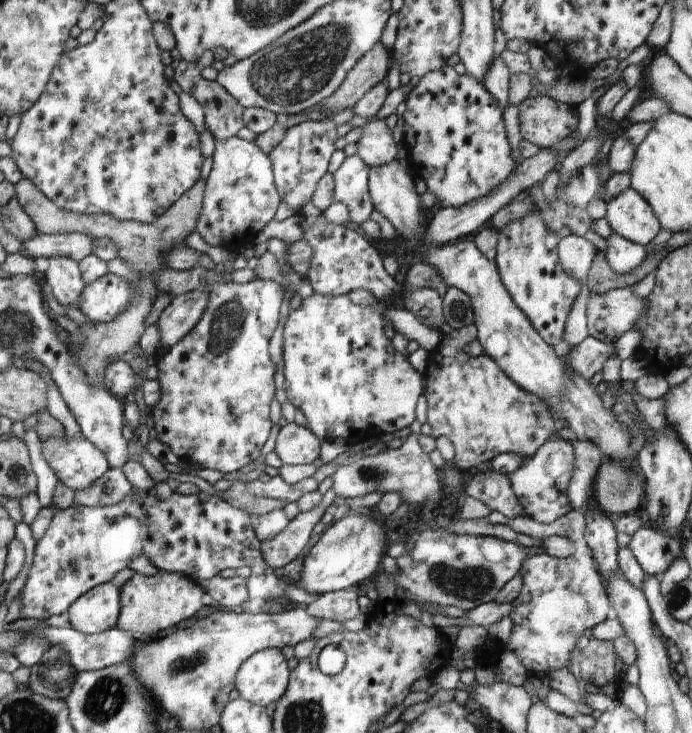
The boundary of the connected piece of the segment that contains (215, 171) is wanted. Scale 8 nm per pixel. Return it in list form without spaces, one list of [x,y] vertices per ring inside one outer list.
[[[239,137],[215,140],[213,163],[208,178],[208,198],[203,198],[204,218],[196,230],[204,242],[223,246],[238,254],[274,218],[282,196],[275,185],[274,167],[269,156],[252,141]]]

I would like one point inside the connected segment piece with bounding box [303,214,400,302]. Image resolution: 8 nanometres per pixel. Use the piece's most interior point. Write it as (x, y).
(343, 260)

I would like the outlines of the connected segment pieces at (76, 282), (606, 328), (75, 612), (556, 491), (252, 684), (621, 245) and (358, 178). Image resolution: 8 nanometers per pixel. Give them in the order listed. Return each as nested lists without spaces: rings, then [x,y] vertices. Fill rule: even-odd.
[[[61,256],[50,257],[48,263],[42,274],[52,286],[55,298],[66,308],[81,308],[84,291],[89,285],[84,280],[81,264],[76,259]]]
[[[618,287],[604,291],[602,294],[591,294],[589,296],[590,310],[588,310],[588,332],[600,341],[614,344],[615,340],[633,328],[634,322],[645,309],[645,299],[632,293],[630,288]]]
[[[111,582],[99,584],[71,606],[70,622],[84,634],[103,633],[116,626],[121,610],[122,589]]]
[[[548,439],[528,460],[511,475],[509,481],[526,516],[539,523],[551,523],[563,517],[573,508],[568,498],[567,488],[575,467],[575,456],[571,442]]]
[[[262,649],[240,665],[236,690],[241,699],[266,707],[282,700],[290,684],[290,674],[288,660],[281,650]]]
[[[614,231],[606,239],[604,252],[609,267],[619,275],[628,274],[640,265],[648,255],[647,250],[639,243],[632,242]]]
[[[358,155],[347,156],[333,173],[334,198],[347,206],[350,221],[361,225],[375,211],[369,193],[369,166]]]

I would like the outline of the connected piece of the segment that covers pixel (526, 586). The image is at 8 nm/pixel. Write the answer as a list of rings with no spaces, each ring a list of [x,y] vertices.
[[[575,551],[566,558],[556,558],[552,555],[530,555],[524,559],[519,570],[523,585],[520,594],[513,600],[513,608],[509,612],[512,620],[510,637],[503,648],[511,650],[526,668],[528,675],[546,674],[550,670],[558,670],[568,664],[572,650],[578,646],[578,636],[594,628],[601,622],[609,620],[612,616],[610,595],[598,571],[598,564],[590,553]]]

